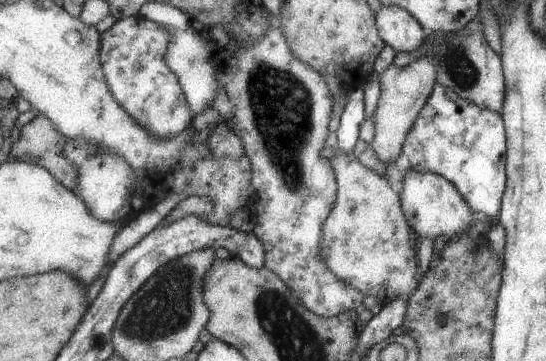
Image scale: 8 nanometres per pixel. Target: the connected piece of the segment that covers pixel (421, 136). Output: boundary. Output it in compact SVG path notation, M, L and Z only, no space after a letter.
M437 83L414 118L412 128L405 134L401 153L406 156L410 168L414 171L434 173L453 183L461 197L474 210L474 214L492 222L501 208L501 197L505 190L504 126L500 118L501 115L494 111L460 98L453 90Z

